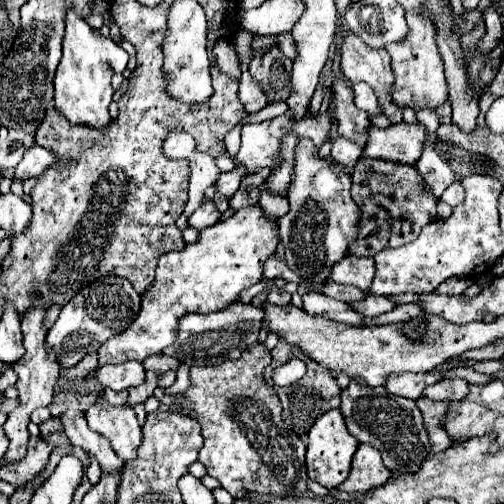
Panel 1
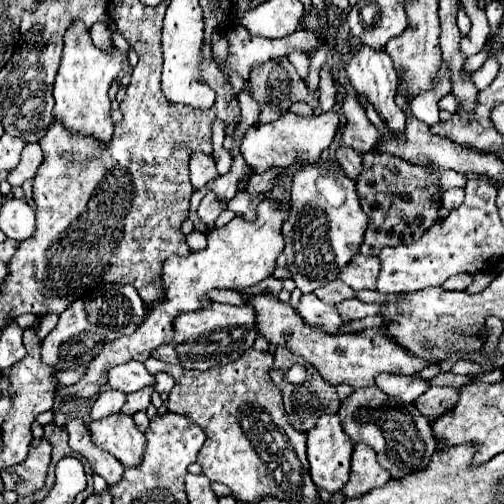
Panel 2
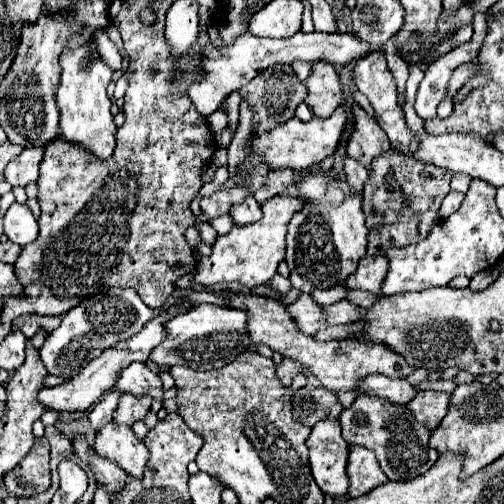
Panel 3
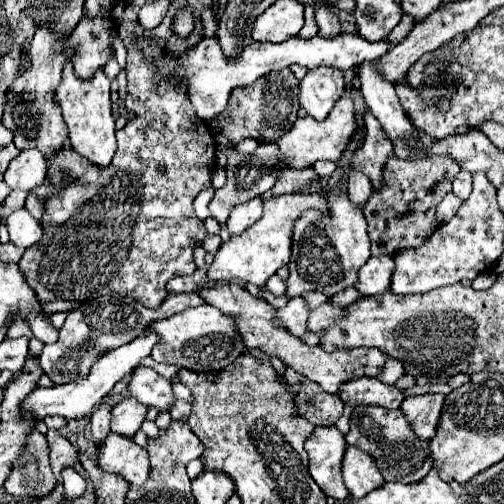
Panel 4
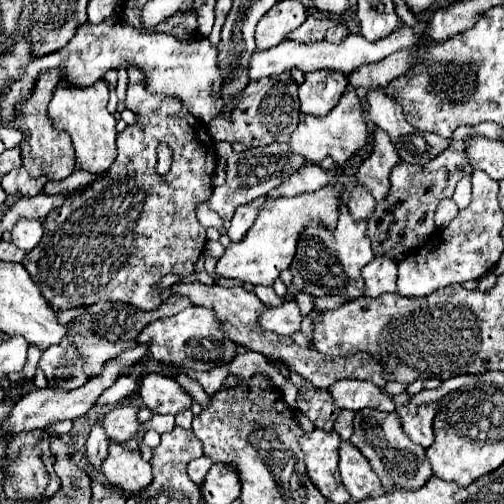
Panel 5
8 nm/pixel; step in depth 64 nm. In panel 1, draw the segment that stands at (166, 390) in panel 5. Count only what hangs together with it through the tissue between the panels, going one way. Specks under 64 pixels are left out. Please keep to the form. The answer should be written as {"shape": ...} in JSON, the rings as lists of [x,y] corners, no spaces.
{"shape":[[[124,362],[124,364],[106,364],[96,372],[96,378],[102,386],[112,388],[116,392],[128,390],[144,384],[146,370],[140,362]]]}

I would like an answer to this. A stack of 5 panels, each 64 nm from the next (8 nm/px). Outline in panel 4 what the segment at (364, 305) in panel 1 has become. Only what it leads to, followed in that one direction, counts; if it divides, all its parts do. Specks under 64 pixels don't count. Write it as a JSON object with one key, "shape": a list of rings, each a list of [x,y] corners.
{"shape":[[[322,304],[322,306],[318,306],[318,308],[314,308],[314,310],[310,312],[310,318],[308,318],[308,322],[306,322],[306,330],[308,330],[308,332],[318,332],[318,330],[322,330],[324,326],[332,324],[332,320],[336,320],[342,312],[344,312],[344,308],[340,308],[340,306]]]}

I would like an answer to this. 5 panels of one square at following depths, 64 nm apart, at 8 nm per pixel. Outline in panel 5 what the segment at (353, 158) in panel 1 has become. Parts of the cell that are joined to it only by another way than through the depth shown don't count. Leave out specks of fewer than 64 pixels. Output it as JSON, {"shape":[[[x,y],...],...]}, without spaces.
{"shape":[[[358,186],[358,188],[354,188],[350,192],[348,208],[350,208],[352,220],[356,220],[356,222],[368,220],[372,216],[372,212],[374,212],[374,206],[376,206],[376,200],[372,198],[372,194],[364,186]]]}

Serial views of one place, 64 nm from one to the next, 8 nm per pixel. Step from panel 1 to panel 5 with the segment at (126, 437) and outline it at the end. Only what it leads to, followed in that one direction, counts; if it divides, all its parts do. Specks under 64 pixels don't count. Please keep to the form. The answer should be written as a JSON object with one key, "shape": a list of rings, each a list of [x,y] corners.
{"shape":[[[110,442],[110,454],[102,464],[108,484],[126,496],[144,490],[152,482],[152,466],[142,460],[140,452],[132,452],[118,442]]]}

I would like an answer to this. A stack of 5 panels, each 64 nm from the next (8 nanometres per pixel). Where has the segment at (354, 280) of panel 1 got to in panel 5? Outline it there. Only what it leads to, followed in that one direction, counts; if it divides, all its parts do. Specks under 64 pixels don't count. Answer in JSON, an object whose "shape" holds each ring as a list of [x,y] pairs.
{"shape":[[[376,256],[370,264],[362,268],[362,276],[368,288],[370,298],[378,298],[384,292],[398,292],[396,278],[398,278],[398,264],[390,258]]]}

